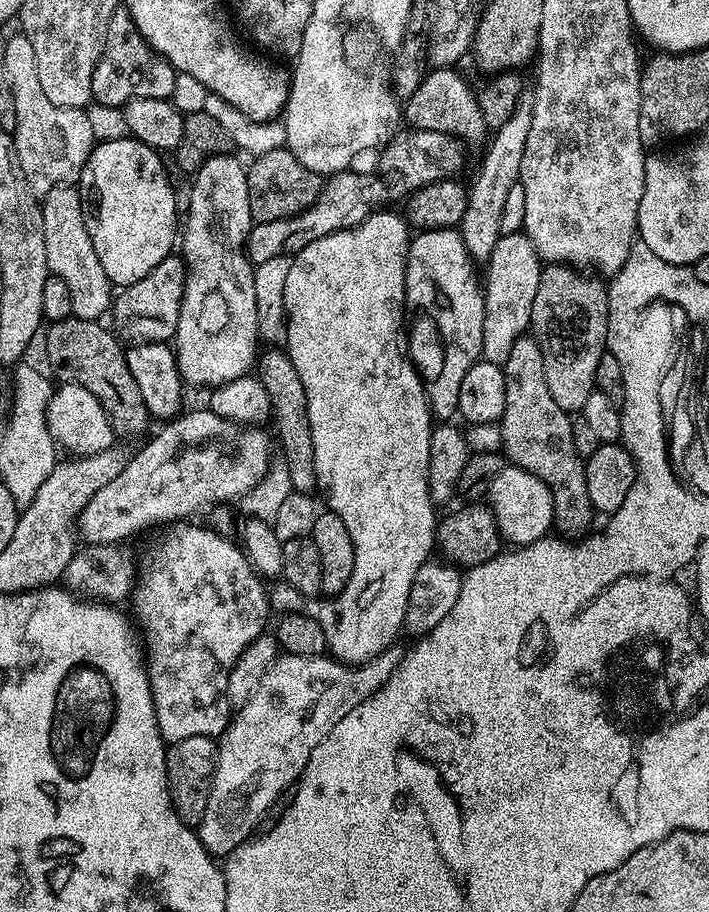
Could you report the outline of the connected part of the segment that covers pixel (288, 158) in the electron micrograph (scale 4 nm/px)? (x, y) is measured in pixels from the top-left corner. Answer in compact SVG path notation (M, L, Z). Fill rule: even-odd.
M287 147L270 150L266 154L255 157L247 165L248 197L250 198L250 214L257 224L274 222L282 218L296 216L304 212L318 198L322 187L321 173L310 170L294 158Z

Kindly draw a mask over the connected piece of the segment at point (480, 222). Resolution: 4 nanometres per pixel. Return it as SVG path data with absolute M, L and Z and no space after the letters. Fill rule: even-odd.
M525 90L518 98L518 106L514 106L514 114L510 114L505 125L491 133L483 149L485 152L480 160L480 173L477 174L476 181L468 188L466 214L462 214L458 231L462 242L466 242L466 250L472 255L477 265L487 265L490 254L494 254L494 246L500 241L502 206L506 206L510 186L520 182L522 154L526 154L526 138L530 134L530 118L533 110L532 93Z

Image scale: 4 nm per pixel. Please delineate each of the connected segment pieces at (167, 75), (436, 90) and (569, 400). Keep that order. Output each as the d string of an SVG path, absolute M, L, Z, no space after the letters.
M121 6L110 14L110 26L106 26L106 42L102 46L102 54L94 66L94 82L92 83L92 100L106 108L123 109L134 98L158 98L166 100L174 90L174 78L177 71L162 54L158 54L142 38L138 26L134 26L134 18L130 18L128 9Z
M455 67L451 68L432 68L424 77L418 86L418 90L414 90L414 94L410 94L410 98L406 101L402 108L402 116L405 121L409 120L412 128L421 128L422 130L438 130L439 132L449 132L451 136L455 136L457 140L465 145L485 143L486 137L489 135L490 129L486 126L486 122L482 118L482 110L476 101L476 92L474 88L464 81L464 76Z
M571 264L541 267L538 294L534 294L530 332L542 350L542 366L546 370L550 398L554 398L564 412L579 413L586 406L586 398L590 398L596 388L598 358L602 358L608 343L608 290L605 281L599 275L589 274Z

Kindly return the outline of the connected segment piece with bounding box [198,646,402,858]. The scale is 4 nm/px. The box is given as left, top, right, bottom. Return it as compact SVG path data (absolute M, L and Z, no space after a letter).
M399 647L387 648L382 654L370 658L365 664L343 664L331 655L289 656L281 654L266 670L258 690L229 719L228 729L219 737L216 750L216 769L212 775L212 789L208 792L208 805L202 822L198 825L198 835L202 846L213 858L227 858L239 844L245 844L257 831L260 819L276 804L276 799L299 781L304 768L314 754L314 746L326 738L346 718L354 706L369 700L396 672L402 652Z

